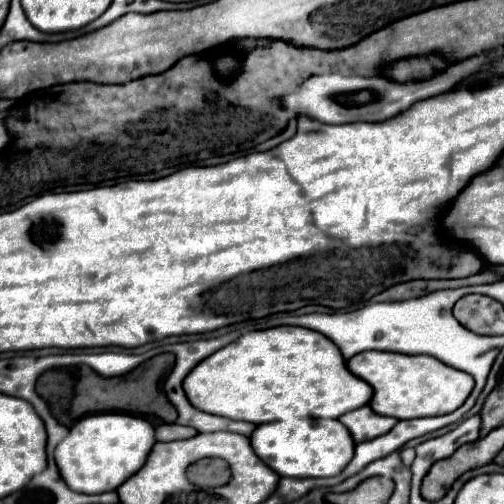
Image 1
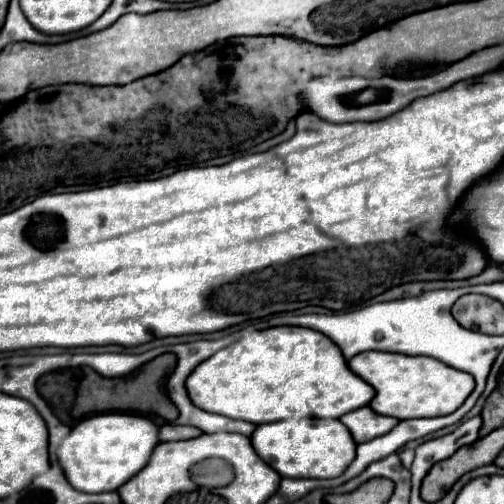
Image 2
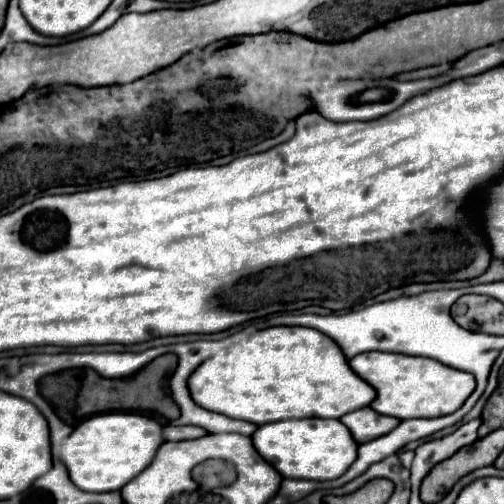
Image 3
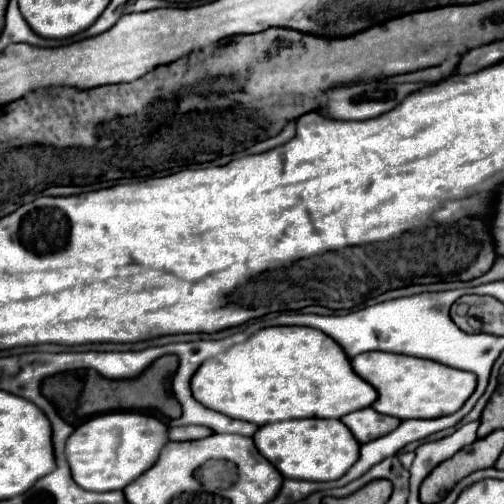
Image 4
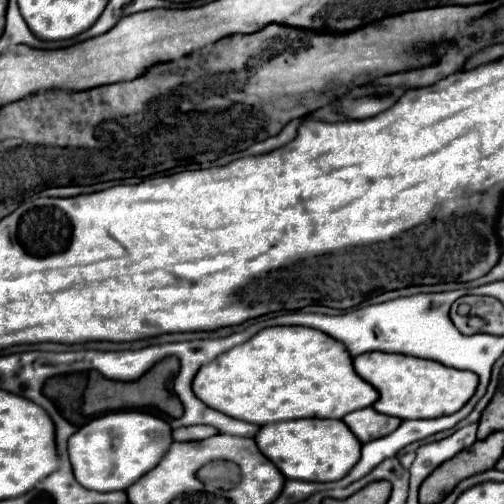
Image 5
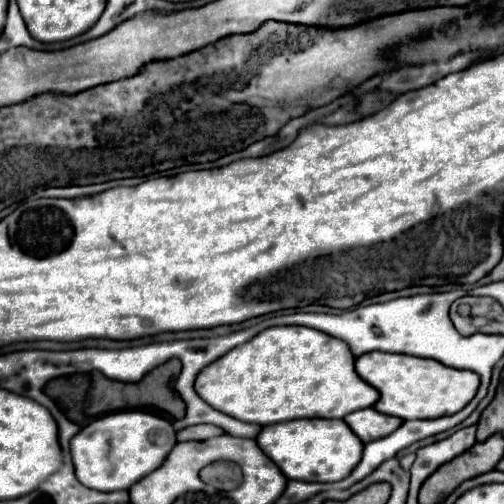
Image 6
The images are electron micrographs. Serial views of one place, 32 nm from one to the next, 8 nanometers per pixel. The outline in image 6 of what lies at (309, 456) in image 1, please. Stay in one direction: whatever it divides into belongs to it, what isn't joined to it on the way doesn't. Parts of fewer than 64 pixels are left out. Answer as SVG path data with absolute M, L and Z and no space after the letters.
M288 420L280 424L268 424L256 436L262 452L284 472L290 480L316 480L316 482L338 482L360 462L362 448L356 434L344 424L344 420Z

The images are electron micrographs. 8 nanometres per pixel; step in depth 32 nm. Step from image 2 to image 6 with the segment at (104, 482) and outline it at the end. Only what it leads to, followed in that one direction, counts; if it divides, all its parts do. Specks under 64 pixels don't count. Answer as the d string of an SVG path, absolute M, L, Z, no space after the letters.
M126 410L102 416L84 426L70 440L70 456L76 478L92 490L114 492L128 490L136 480L160 466L164 456L176 444L176 430L164 418L140 410Z

